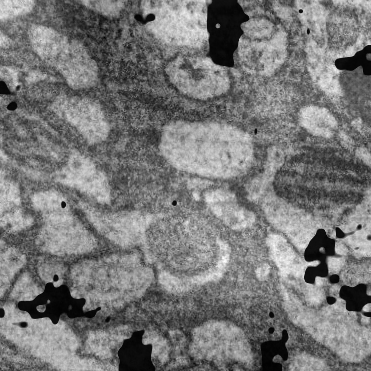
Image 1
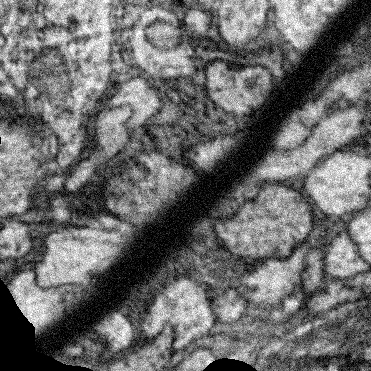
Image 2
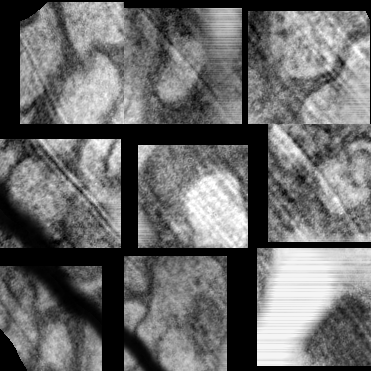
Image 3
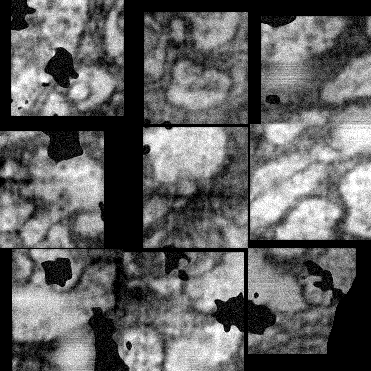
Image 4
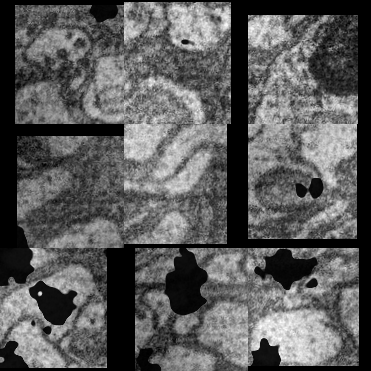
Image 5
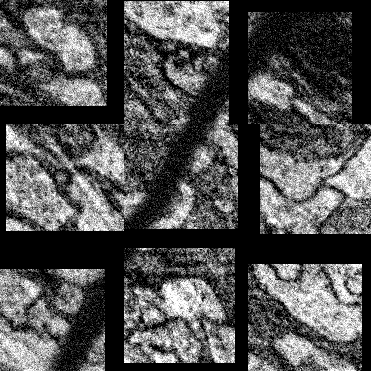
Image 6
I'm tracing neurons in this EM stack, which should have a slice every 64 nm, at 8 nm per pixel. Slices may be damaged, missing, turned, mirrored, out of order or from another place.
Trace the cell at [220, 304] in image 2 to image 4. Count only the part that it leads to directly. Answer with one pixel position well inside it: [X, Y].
[173, 366]

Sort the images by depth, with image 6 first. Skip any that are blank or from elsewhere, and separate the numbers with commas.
6, 1, 5, 3, 4, 2

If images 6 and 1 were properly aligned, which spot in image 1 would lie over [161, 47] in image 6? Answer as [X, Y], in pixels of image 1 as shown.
[170, 52]

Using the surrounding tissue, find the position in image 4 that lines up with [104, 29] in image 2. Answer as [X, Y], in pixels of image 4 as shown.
[83, 12]

